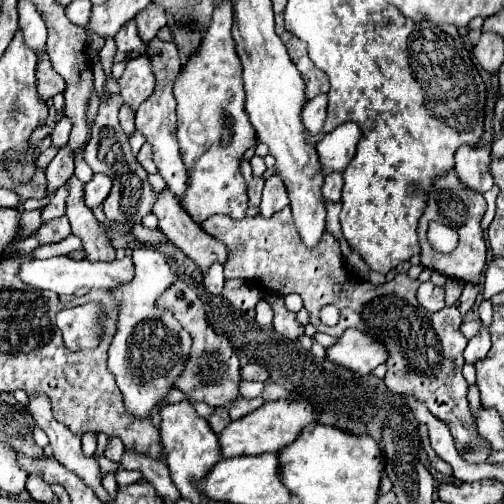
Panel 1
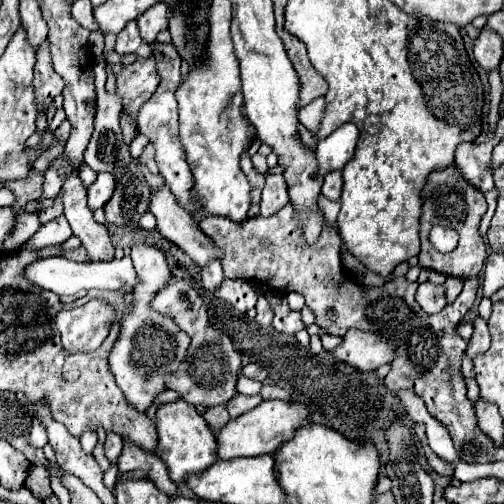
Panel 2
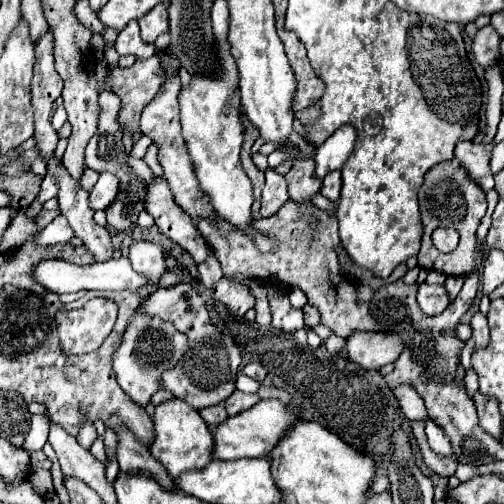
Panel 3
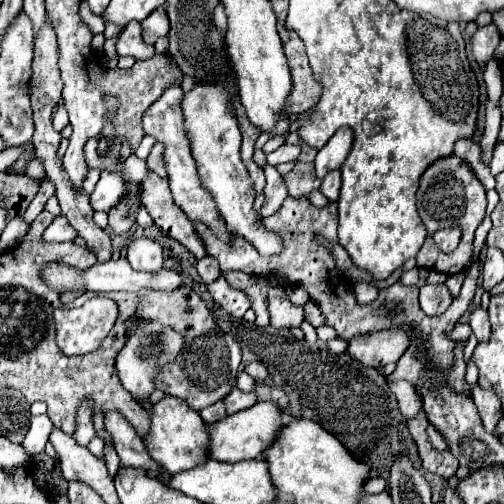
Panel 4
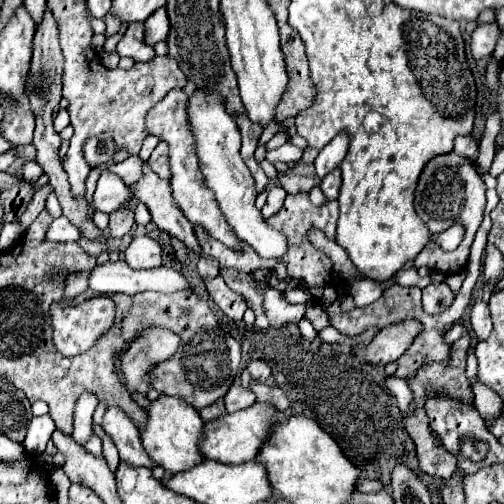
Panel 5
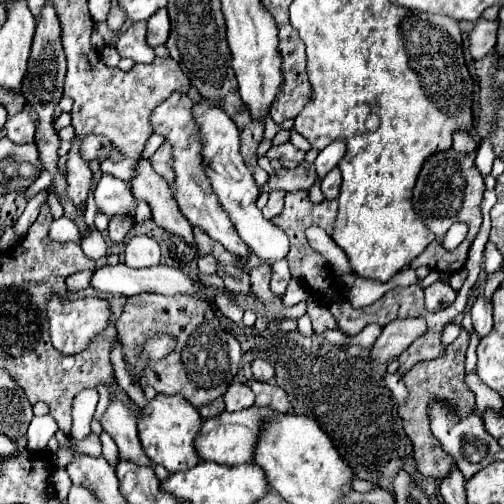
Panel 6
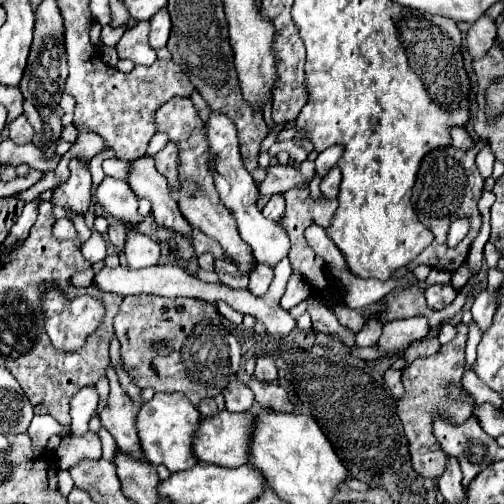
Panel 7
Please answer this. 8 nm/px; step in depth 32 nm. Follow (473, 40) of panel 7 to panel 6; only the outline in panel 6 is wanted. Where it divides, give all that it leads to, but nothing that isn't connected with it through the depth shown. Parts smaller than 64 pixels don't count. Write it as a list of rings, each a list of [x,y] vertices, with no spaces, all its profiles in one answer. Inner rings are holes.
[[[480,18],[472,32],[468,34],[468,42],[470,42],[470,54],[474,60],[480,60],[486,56],[486,52],[490,52],[496,46],[496,30],[498,30],[498,22],[490,22]]]

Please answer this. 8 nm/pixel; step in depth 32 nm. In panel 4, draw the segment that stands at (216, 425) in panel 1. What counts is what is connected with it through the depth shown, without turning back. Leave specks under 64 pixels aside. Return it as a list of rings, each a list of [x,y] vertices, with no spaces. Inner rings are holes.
[[[218,400],[216,404],[212,404],[212,406],[204,408],[204,410],[200,410],[200,416],[202,416],[202,420],[204,420],[206,424],[212,424],[212,422],[216,422],[216,420],[224,418],[224,416],[226,416],[224,402],[222,402],[222,400]]]

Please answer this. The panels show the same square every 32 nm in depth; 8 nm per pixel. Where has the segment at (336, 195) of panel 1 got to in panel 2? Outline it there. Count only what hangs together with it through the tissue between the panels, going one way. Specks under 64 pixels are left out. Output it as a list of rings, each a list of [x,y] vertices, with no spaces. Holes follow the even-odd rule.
[[[330,172],[324,178],[324,186],[322,186],[322,194],[334,202],[340,200],[340,192],[342,192],[342,172]]]

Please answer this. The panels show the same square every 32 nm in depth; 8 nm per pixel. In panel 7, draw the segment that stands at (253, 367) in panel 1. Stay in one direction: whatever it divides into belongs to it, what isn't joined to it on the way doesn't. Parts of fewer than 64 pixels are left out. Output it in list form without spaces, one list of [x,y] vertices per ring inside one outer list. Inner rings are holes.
[[[258,358],[254,376],[258,380],[262,380],[262,382],[274,382],[274,380],[278,380],[278,368],[276,368],[274,360],[272,358]]]

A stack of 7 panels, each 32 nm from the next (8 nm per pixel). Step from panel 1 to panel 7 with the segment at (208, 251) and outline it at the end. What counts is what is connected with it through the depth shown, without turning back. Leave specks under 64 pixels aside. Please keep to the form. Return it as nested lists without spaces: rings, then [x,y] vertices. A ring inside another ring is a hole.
[[[142,156],[128,162],[128,184],[138,198],[148,198],[152,202],[152,214],[160,226],[190,238],[192,226],[180,214],[166,178],[156,170],[154,156]]]

